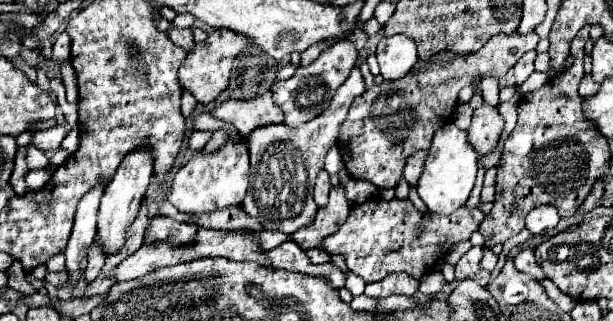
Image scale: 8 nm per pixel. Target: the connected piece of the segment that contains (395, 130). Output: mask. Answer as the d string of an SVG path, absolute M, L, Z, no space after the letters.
M529 32L525 36L519 34L497 34L493 36L481 50L473 54L449 54L443 50L441 54L435 54L429 60L419 60L417 66L411 70L409 76L399 78L397 82L387 82L389 84L389 94L379 94L379 84L373 84L367 88L361 96L357 96L349 108L347 120L339 128L339 152L343 158L343 164L347 172L355 180L367 180L379 188L395 188L399 178L401 178L401 168L405 164L405 158L415 154L417 150L427 150L431 146L431 138L435 130L439 130L443 124L453 120L453 108L457 106L457 94L463 86L467 86L473 78L483 78L483 76L495 76L501 78L505 72L515 66L515 62L529 50L535 50L539 42L539 36L535 32Z

